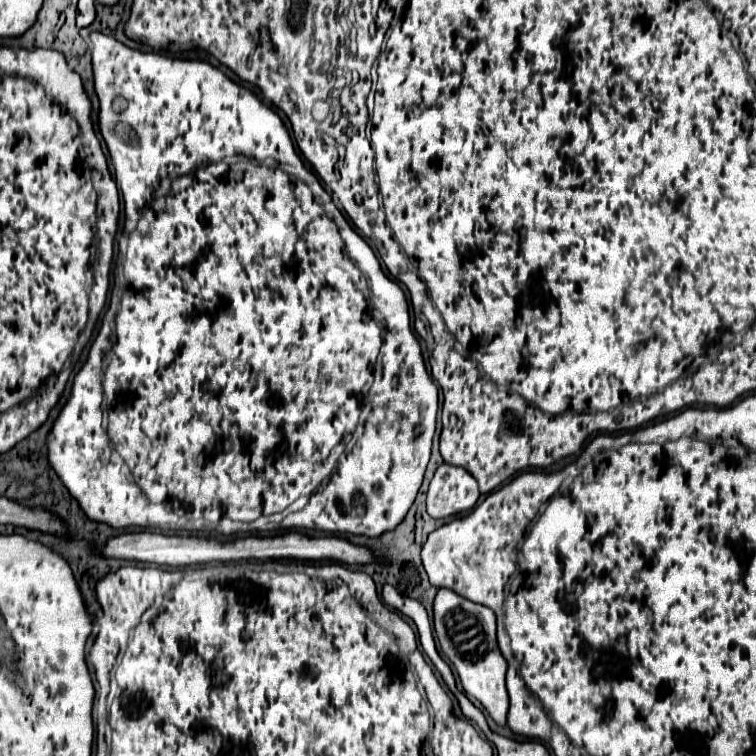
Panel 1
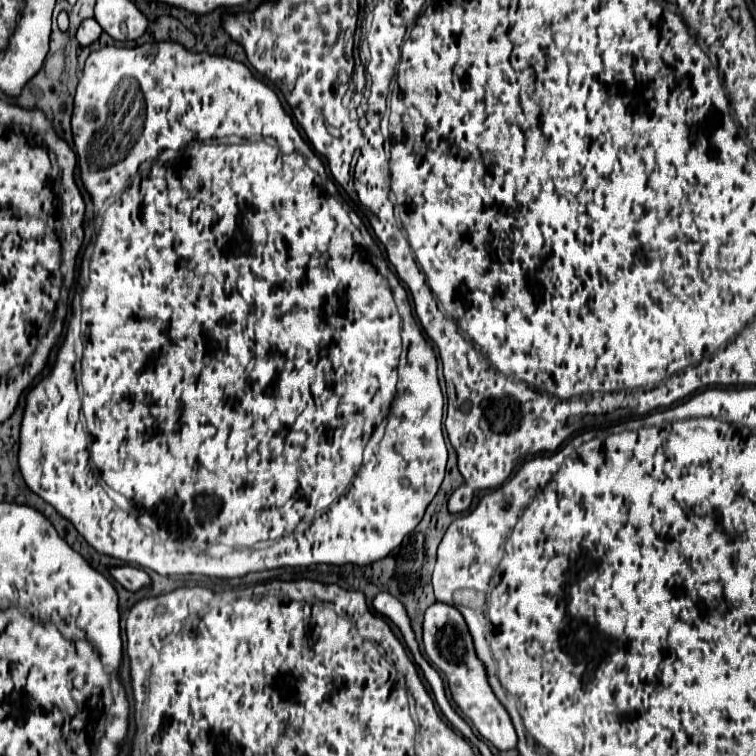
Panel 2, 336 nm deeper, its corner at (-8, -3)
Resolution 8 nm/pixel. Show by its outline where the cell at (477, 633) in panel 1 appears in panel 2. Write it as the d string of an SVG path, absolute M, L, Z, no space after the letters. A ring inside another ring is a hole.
M437 601L425 611L423 645L425 645L425 653L427 653L429 661L445 673L447 685L451 689L451 697L457 703L457 707L463 711L463 715L497 749L501 749L501 751L513 749L517 745L517 735L515 735L511 717L509 717L507 709L501 705L501 701L495 697L495 693L489 685L489 679L487 679L487 669L475 653L473 637L467 629L467 623L453 605L445 605L445 603Z

